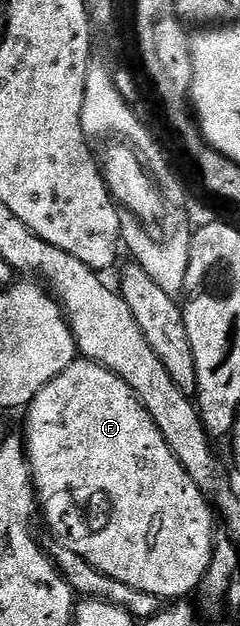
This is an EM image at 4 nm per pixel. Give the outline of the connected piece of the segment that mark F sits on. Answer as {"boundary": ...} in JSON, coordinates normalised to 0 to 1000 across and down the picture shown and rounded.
{"boundary":[[[317,573],[217,612],[200,612],[150,631],[150,637],[117,650],[108,666],[108,692],[100,690],[100,709],[108,714],[108,732],[125,736],[125,751],[142,767],[142,784],[158,789],[158,804],[171,824],[192,824],[192,839],[213,845],[204,848],[217,858],[275,875],[292,875],[333,887],[408,914],[433,920],[496,927],[500,931],[529,933],[533,938],[563,939],[567,944],[613,946],[617,950],[650,952],[671,957],[725,954],[708,957],[775,957],[775,954],[813,946],[838,936],[850,919],[867,912],[867,899],[883,893],[883,867],[900,850],[900,823],[883,815],[879,802],[863,789],[846,788],[842,780],[767,752],[750,733],[717,727],[700,708],[683,708],[683,695],[650,682],[633,663],[583,644],[583,637],[467,593],[450,593],[429,583],[404,583],[392,577],[354,573]]]}

